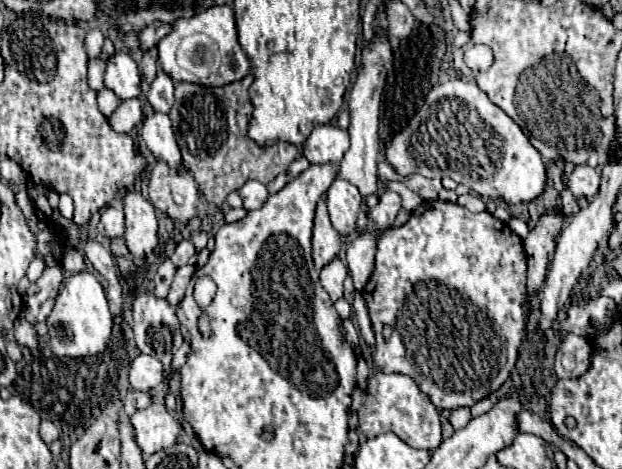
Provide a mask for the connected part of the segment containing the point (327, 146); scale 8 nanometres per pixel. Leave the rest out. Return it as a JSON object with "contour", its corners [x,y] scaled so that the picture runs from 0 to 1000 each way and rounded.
{"contour":[[[519,264],[510,269],[490,299],[487,333],[494,333],[500,350],[526,350],[526,345],[545,350],[551,328],[558,324],[558,311],[561,311],[558,277],[548,277],[535,264]]]}

